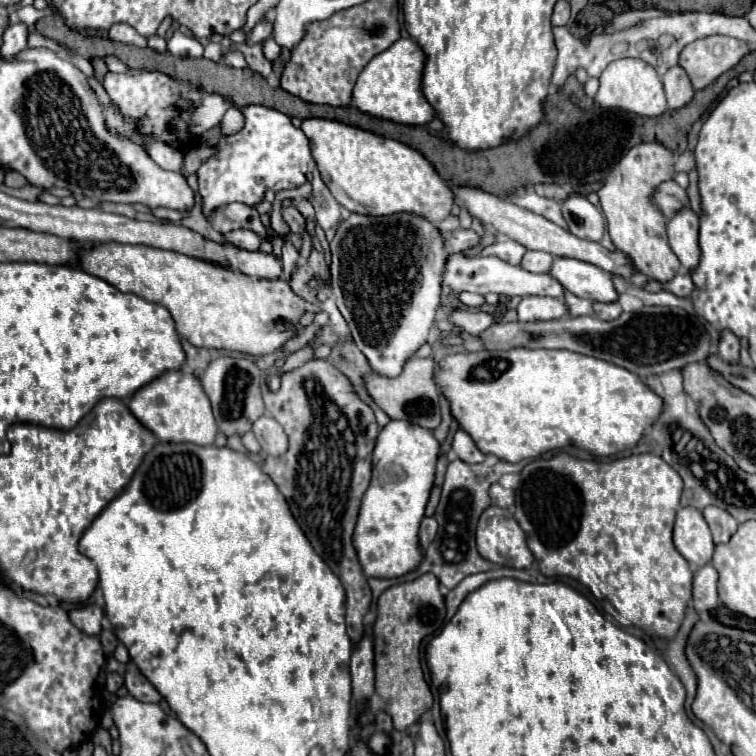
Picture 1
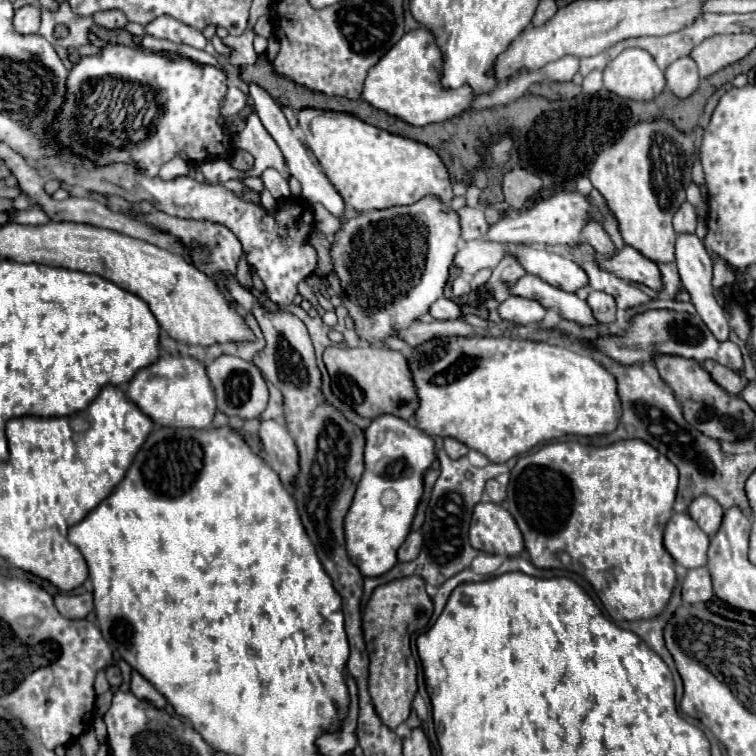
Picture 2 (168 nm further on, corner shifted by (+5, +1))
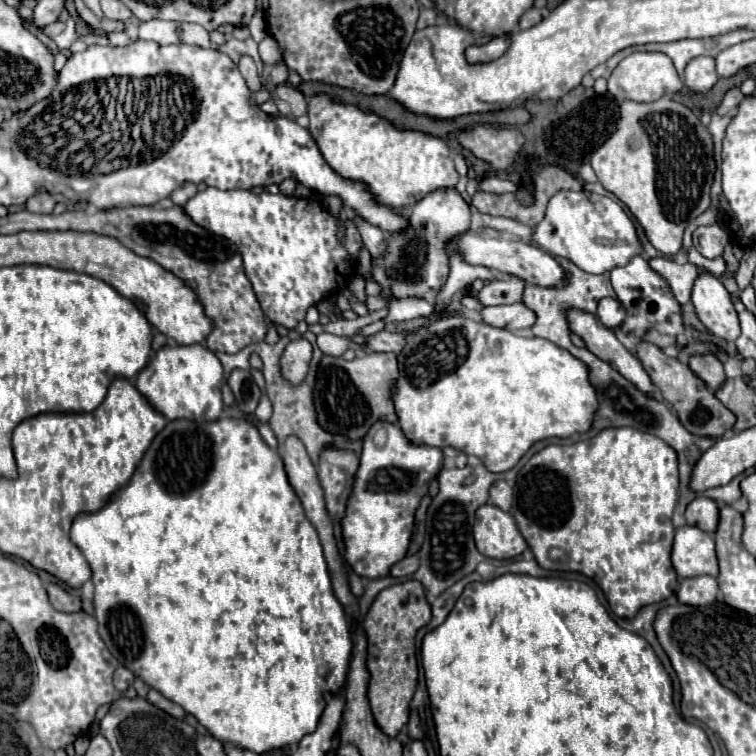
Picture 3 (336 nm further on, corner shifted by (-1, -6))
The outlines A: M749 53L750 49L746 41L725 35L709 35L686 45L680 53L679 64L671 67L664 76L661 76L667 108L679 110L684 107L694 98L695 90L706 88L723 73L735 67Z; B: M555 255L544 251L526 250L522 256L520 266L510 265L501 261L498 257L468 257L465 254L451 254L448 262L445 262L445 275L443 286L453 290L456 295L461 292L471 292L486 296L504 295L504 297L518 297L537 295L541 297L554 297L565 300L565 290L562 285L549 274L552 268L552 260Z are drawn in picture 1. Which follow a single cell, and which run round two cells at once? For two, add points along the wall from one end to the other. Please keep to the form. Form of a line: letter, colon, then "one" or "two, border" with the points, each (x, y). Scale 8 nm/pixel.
A: two, border (679, 63), (688, 77), (694, 90)
B: two, border (518, 266), (536, 273), (548, 273)

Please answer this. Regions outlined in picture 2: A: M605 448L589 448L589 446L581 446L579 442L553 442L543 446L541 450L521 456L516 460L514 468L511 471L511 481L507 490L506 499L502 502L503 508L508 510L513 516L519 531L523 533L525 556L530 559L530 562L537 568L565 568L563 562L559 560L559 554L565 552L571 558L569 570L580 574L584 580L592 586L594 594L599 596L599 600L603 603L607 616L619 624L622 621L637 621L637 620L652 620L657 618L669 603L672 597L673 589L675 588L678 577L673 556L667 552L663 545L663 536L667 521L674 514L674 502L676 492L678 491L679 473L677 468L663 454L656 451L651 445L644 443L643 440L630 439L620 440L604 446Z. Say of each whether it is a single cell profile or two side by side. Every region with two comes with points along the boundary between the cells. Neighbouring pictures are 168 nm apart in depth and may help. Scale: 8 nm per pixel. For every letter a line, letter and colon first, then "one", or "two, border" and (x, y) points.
A: one

